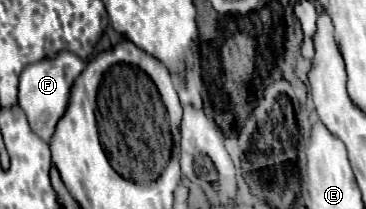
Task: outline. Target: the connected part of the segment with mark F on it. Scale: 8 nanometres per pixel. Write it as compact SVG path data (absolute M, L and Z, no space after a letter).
M61 51L57 57L43 59L43 61L33 63L31 67L25 67L21 71L21 75L19 75L19 99L17 99L17 105L27 115L27 121L31 125L31 129L45 143L51 139L59 117L65 113L71 85L77 79L77 75L83 71L83 67L85 67L85 63L77 55L71 55L71 51Z

